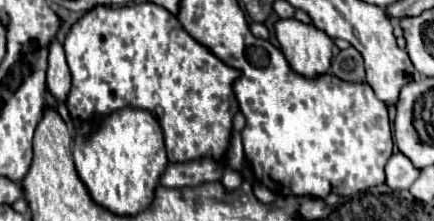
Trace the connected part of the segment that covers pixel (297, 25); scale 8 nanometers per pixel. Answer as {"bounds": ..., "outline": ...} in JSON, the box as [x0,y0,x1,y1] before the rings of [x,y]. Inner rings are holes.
{"bounds":[275,18,333,78],"outline":[[[291,18],[279,20],[275,34],[293,72],[305,78],[317,78],[329,72],[333,42],[323,30]]]}

